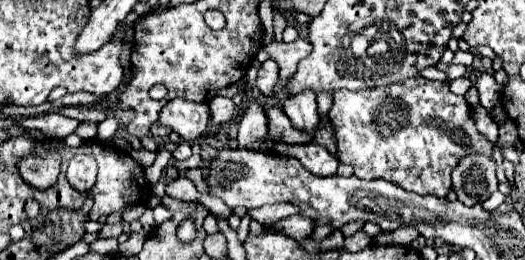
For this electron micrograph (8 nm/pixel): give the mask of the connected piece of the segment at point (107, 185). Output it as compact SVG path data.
M84 141L84 145L80 149L82 149L82 153L90 153L98 161L98 185L94 185L88 193L88 197L94 199L90 219L98 221L100 217L110 215L110 213L114 213L122 207L140 205L140 203L146 201L146 197L150 193L150 185L144 179L144 169L140 171L140 165L128 153L122 153L120 149L114 149L114 147L108 147L108 145L104 149L104 145L96 143L96 141Z

